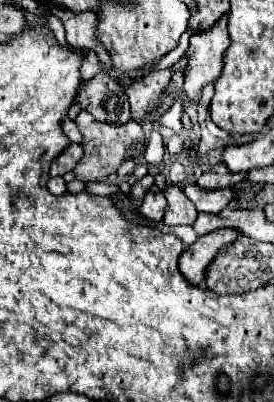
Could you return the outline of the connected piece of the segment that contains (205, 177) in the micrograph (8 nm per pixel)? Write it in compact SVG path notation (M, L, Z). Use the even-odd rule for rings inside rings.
M216 164L216 166L212 166L208 172L204 172L198 180L196 180L196 184L198 186L202 186L202 188L226 188L226 186L232 186L232 184L236 184L236 182L240 182L240 180L244 180L246 178L246 174L232 174L232 172L228 172L222 164Z

